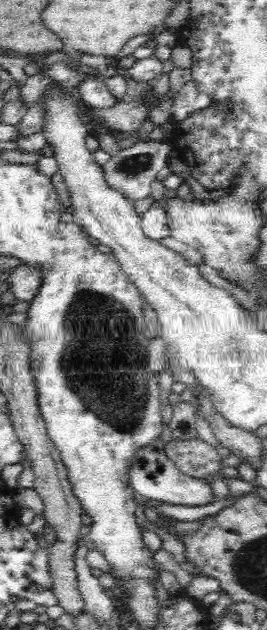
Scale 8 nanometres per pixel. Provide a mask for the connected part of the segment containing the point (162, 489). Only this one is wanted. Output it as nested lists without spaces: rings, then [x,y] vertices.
[[[157,438],[136,455],[136,463],[130,467],[129,486],[138,493],[160,503],[184,506],[203,506],[214,499],[210,481],[182,474],[164,454],[165,443]]]

